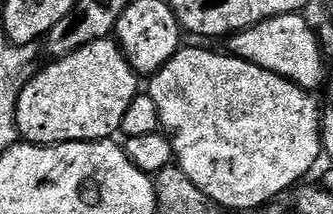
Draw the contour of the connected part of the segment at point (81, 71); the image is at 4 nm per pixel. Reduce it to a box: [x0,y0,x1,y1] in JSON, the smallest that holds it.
[19,39,140,146]

